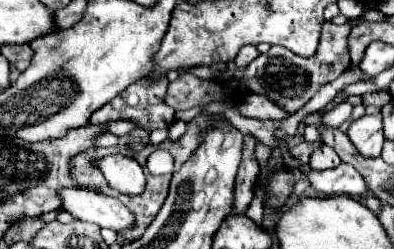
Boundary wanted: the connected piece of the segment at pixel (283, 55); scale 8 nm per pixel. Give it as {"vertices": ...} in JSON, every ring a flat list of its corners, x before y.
{"vertices":[[325,23,323,29,321,29,321,39,319,39,317,53,309,59,299,57,285,47,271,47,267,53,259,55,249,65,251,75,259,81,259,87,261,87,261,89,249,87,249,91,261,91,275,105,279,105,281,109,285,109,289,113,299,111,323,85,337,79,345,69,351,67,351,57,349,57,349,51,347,51,349,31,351,31,351,25,347,25,347,23,343,23,343,25]]}

